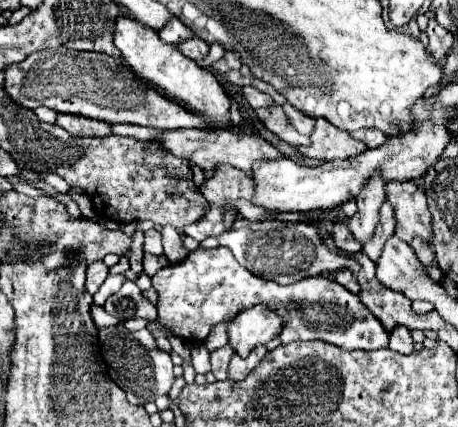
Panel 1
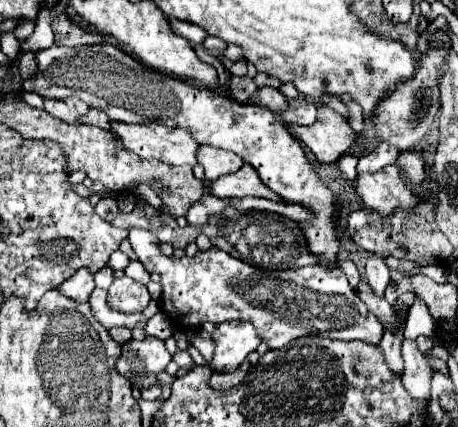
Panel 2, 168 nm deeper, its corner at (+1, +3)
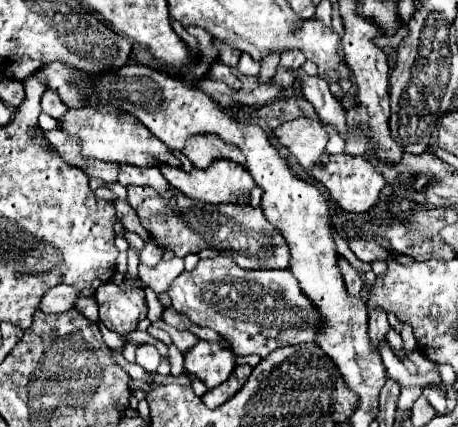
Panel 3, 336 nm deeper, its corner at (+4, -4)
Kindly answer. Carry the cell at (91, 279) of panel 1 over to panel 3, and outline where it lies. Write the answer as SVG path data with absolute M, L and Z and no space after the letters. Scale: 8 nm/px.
M60 284L60 286L50 288L50 290L42 296L42 300L40 300L40 304L38 304L38 310L46 312L46 314L66 312L66 310L72 308L72 304L74 304L76 298L78 298L78 290L76 290L76 288L70 288L70 286Z

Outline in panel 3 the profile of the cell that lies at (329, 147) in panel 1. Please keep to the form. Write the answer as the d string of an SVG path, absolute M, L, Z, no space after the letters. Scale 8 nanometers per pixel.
M296 118L284 122L272 132L282 146L290 150L290 154L298 160L298 164L306 170L312 168L326 150L328 134L322 122L314 122L310 118Z

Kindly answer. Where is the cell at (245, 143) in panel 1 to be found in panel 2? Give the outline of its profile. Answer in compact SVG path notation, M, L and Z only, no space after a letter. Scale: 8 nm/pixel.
M113 123L111 131L121 137L125 149L143 159L159 159L167 165L197 165L199 143L189 129L167 129L165 125Z

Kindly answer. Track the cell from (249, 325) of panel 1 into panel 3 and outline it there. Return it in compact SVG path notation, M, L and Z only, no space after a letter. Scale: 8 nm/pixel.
M198 340L194 348L184 352L184 372L204 382L206 388L214 388L230 376L234 370L234 360L236 356L230 348L220 348L218 344Z

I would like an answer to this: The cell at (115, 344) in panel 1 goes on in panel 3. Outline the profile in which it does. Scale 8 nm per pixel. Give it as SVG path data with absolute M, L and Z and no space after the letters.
M140 344L136 348L136 364L140 364L146 372L154 372L160 364L160 354L152 344Z

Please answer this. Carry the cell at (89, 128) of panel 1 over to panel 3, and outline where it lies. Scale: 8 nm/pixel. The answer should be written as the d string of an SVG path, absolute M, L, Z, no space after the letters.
M46 88L46 92L42 94L42 112L46 112L52 118L60 118L66 112L66 104L54 90Z

